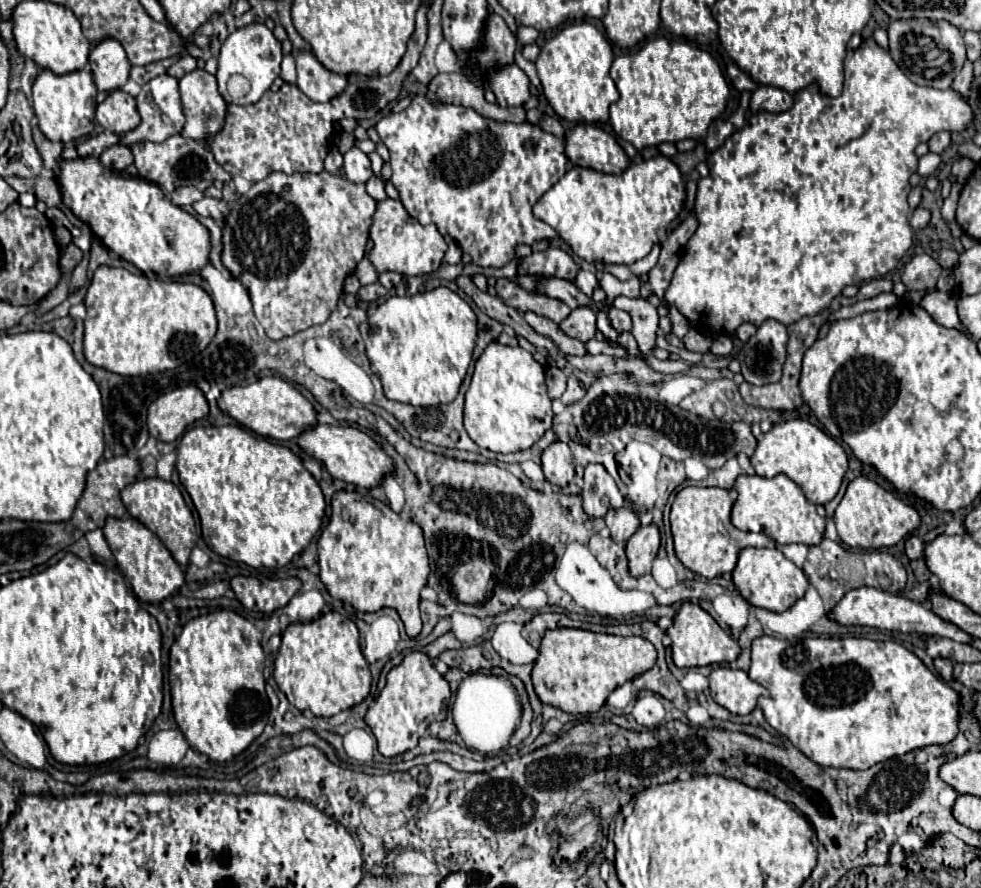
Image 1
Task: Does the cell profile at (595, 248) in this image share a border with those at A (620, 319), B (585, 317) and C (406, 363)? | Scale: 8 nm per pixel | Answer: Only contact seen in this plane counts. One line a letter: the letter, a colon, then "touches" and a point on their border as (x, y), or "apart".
A: apart
B: apart
C: apart

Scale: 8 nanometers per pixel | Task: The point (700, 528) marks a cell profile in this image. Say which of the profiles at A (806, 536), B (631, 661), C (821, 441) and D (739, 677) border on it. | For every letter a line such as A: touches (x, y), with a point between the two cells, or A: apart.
A: touches (746, 530)
B: apart
C: apart
D: apart

